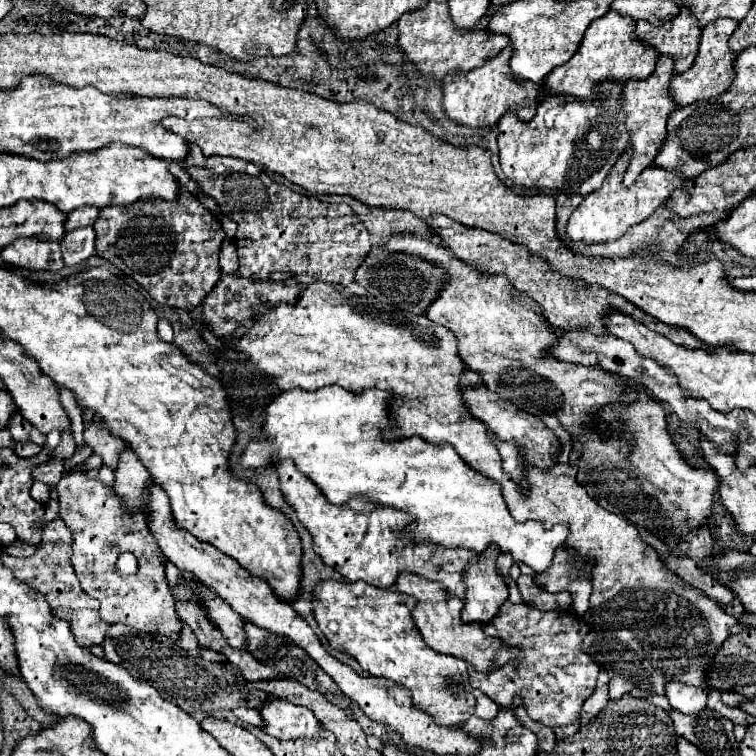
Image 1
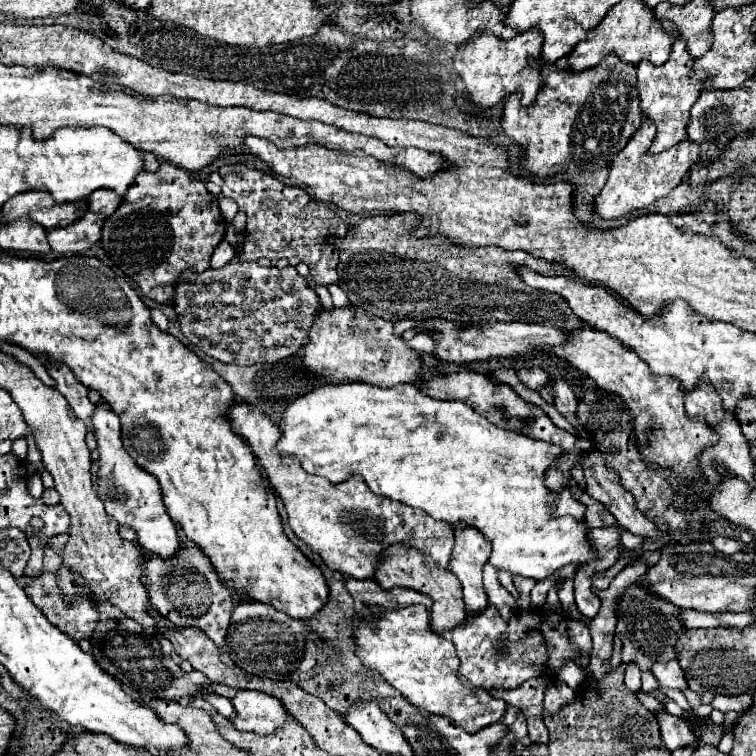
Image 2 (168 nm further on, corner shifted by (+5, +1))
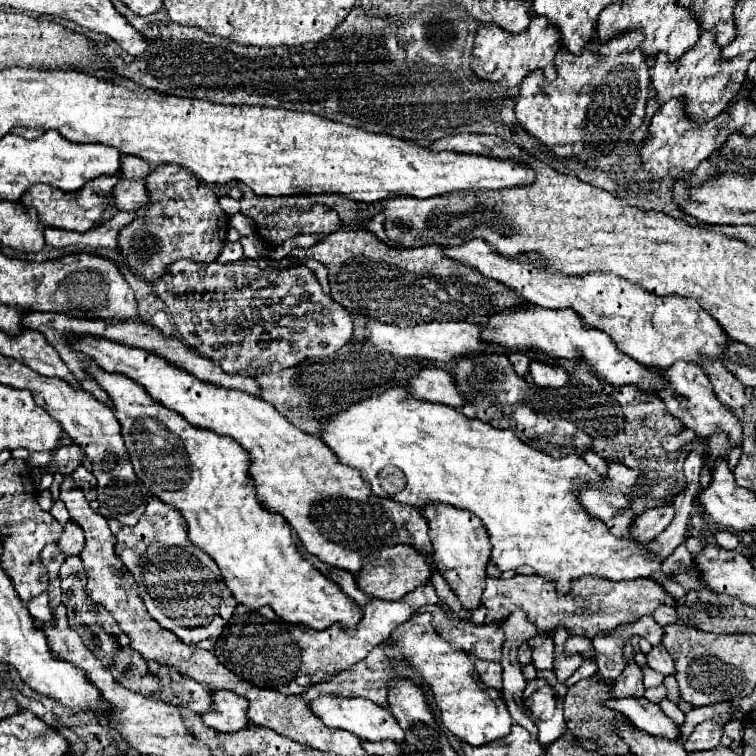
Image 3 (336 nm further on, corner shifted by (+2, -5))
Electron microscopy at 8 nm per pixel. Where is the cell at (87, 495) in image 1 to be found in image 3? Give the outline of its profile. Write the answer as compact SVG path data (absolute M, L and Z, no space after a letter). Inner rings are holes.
M67 522L67 526L63 528L63 536L59 538L57 544L59 544L59 552L65 556L79 554L85 544L83 530L79 526L75 526L75 522Z

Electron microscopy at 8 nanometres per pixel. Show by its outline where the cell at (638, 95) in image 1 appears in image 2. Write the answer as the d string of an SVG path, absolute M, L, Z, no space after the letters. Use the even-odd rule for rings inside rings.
M676 40L670 52L668 62L662 66L652 66L648 62L640 62L636 66L638 70L638 94L640 94L640 110L642 114L656 126L656 136L652 140L652 146L648 148L648 154L658 154L674 144L682 142L686 138L686 124L688 124L688 112L700 92L704 90L704 72L692 72L694 58L686 52L686 42Z

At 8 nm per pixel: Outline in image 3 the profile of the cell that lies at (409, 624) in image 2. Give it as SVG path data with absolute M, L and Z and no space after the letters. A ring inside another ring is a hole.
M411 618L409 622L401 624L391 638L393 648L399 648L401 654L405 654L411 660L413 670L417 670L425 682L431 686L435 702L441 712L441 722L443 726L457 736L459 740L471 744L471 746L483 746L493 740L505 738L511 732L513 720L511 714L507 712L505 702L501 700L501 692L495 688L483 686L479 678L469 670L473 668L473 662L469 654L447 640L439 636L439 632L431 626L431 620L423 624L423 620Z

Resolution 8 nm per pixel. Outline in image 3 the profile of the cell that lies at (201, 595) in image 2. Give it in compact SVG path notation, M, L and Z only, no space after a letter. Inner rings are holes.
M149 496L147 510L137 526L129 528L109 520L109 528L117 536L115 554L133 574L147 612L181 642L213 650L237 602L223 582L215 560L187 538L187 522L181 518L181 512Z

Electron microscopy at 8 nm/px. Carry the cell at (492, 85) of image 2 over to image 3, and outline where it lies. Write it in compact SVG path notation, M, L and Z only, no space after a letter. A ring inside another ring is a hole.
M533 16L529 22L529 28L521 34L511 34L499 26L481 26L475 38L475 46L471 52L471 68L473 72L489 82L502 86L517 86L523 82L523 78L533 70L543 70L547 82L557 78L553 58L559 52L559 30L551 26L545 18Z

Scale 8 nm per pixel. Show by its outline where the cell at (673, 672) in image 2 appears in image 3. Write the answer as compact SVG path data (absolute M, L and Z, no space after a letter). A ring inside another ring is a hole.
M655 644L655 646L645 654L645 658L647 658L647 664L649 664L653 670L661 672L663 676L673 674L673 670L675 670L673 658L669 656L669 652L667 652L661 644Z

